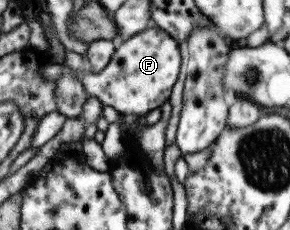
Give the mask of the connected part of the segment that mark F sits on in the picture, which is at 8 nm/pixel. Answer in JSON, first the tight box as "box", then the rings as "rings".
{"box":[41,26,178,117],"rings":[[[152,26],[117,43],[108,64],[96,74],[90,73],[88,68],[76,71],[64,64],[48,61],[41,68],[41,77],[45,81],[56,82],[64,73],[74,71],[77,81],[81,82],[88,96],[96,97],[103,106],[110,106],[120,115],[127,117],[144,116],[150,110],[159,108],[164,101],[168,101],[170,90],[178,78],[178,45],[178,41],[168,33]]]}

